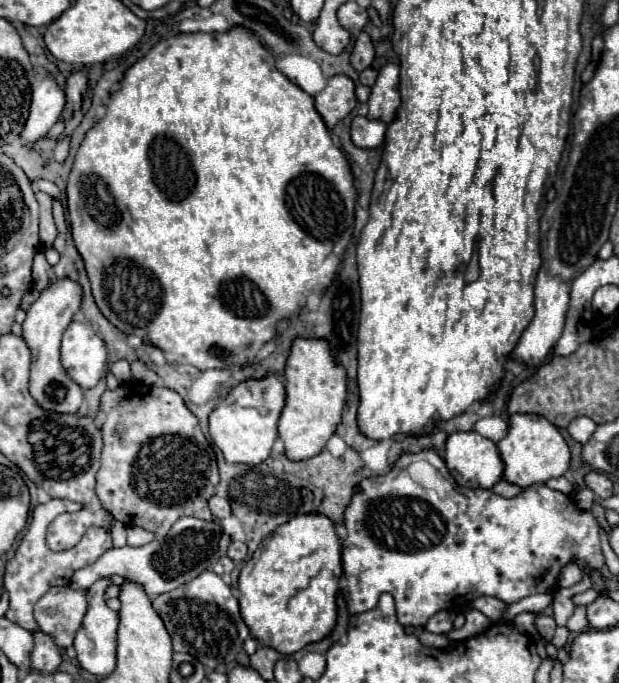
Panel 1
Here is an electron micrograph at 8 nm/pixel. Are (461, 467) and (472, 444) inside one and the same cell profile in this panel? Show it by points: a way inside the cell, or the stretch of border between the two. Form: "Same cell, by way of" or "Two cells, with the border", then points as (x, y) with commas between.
Same cell, by way of (471, 464)

